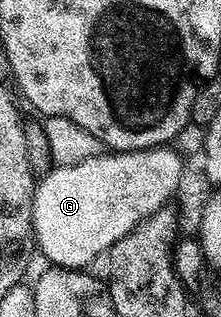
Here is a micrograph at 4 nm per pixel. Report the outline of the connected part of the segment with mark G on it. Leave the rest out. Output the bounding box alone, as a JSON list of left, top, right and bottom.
[33,146,183,269]

